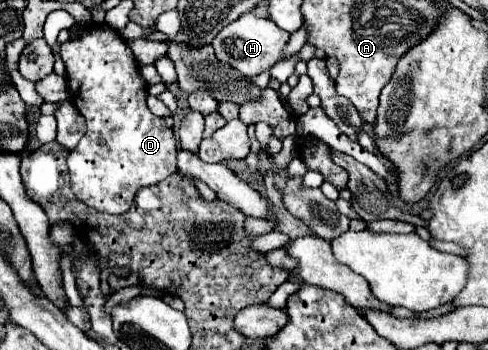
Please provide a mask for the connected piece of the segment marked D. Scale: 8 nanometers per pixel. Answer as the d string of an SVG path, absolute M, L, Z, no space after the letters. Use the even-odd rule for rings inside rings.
M113 29L81 33L79 39L61 45L61 57L67 69L69 101L87 123L85 135L67 157L71 189L77 199L97 211L125 213L141 187L157 185L177 173L173 131L147 109L147 83L139 75L127 41ZM89 165L101 165L101 175L89 175Z

